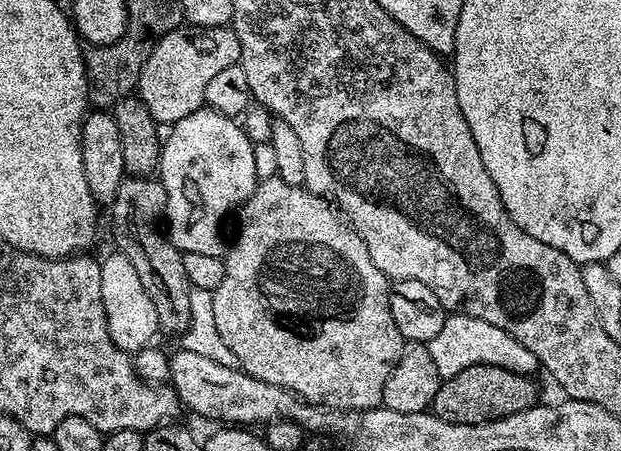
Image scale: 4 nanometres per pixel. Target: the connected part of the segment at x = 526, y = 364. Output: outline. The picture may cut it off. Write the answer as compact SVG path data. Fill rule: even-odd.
M448 314L445 325L441 325L441 333L429 340L427 348L437 364L440 380L461 373L461 369L469 369L469 365L495 365L529 376L534 376L540 370L537 357L533 357L533 353L529 353L529 349L525 349L517 337L505 333L505 329L497 329L497 325L489 325L489 321L468 315Z

